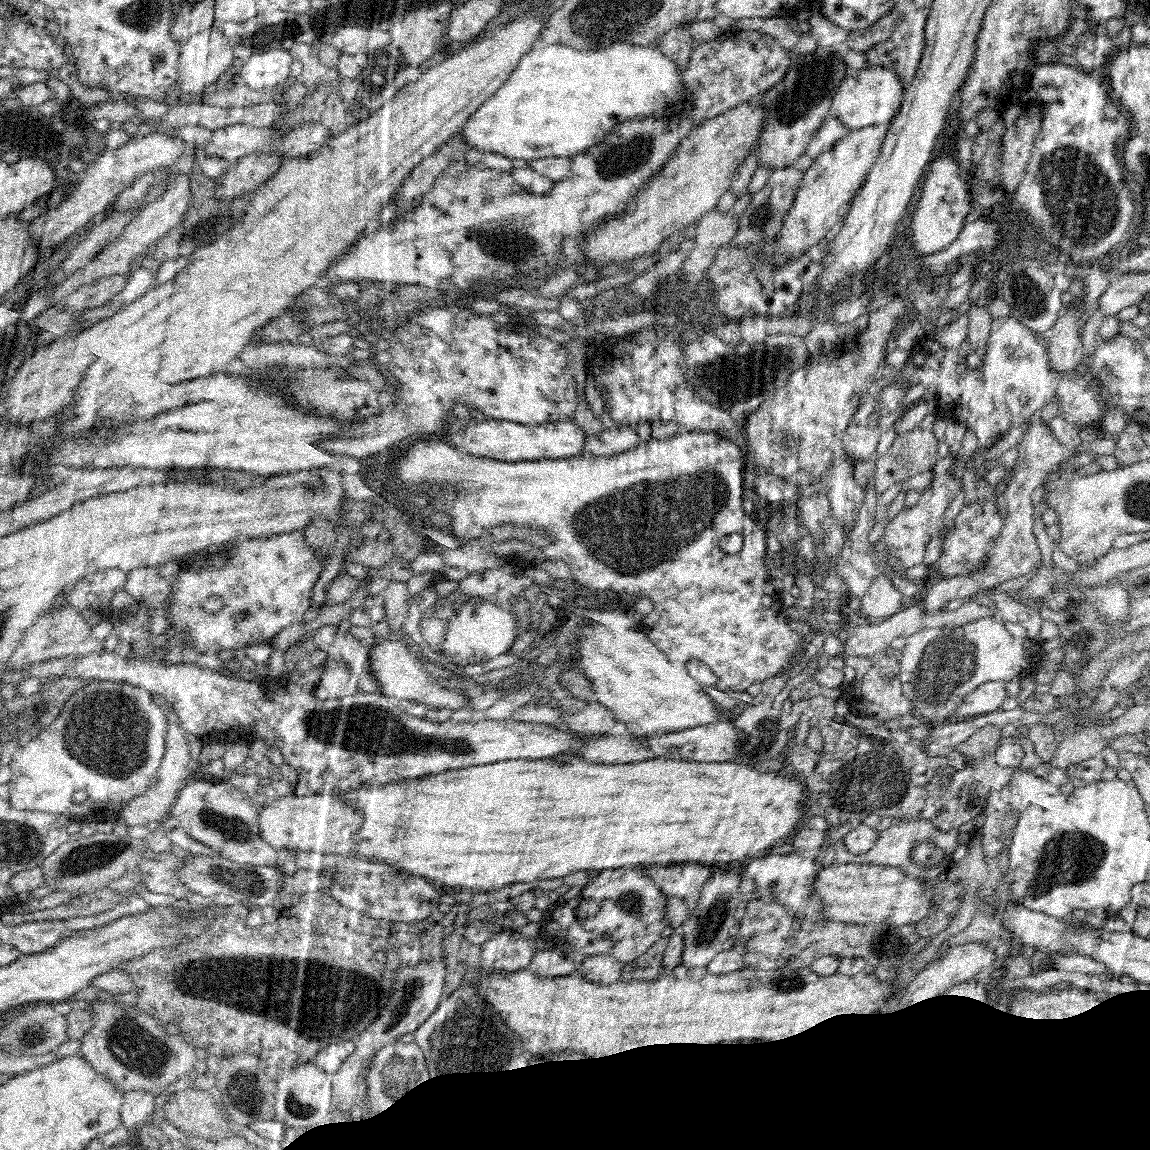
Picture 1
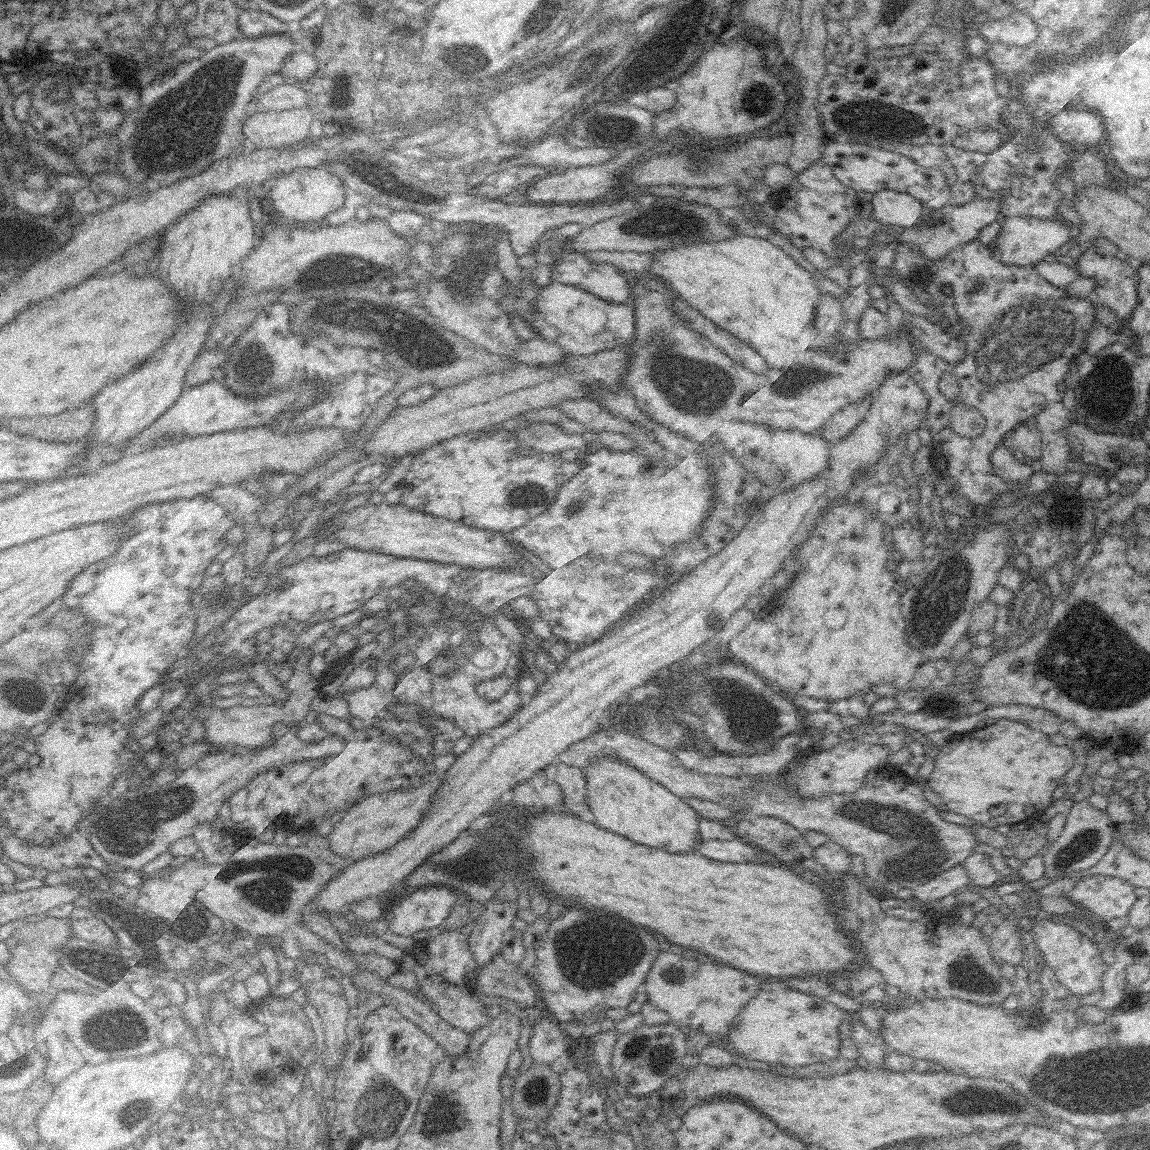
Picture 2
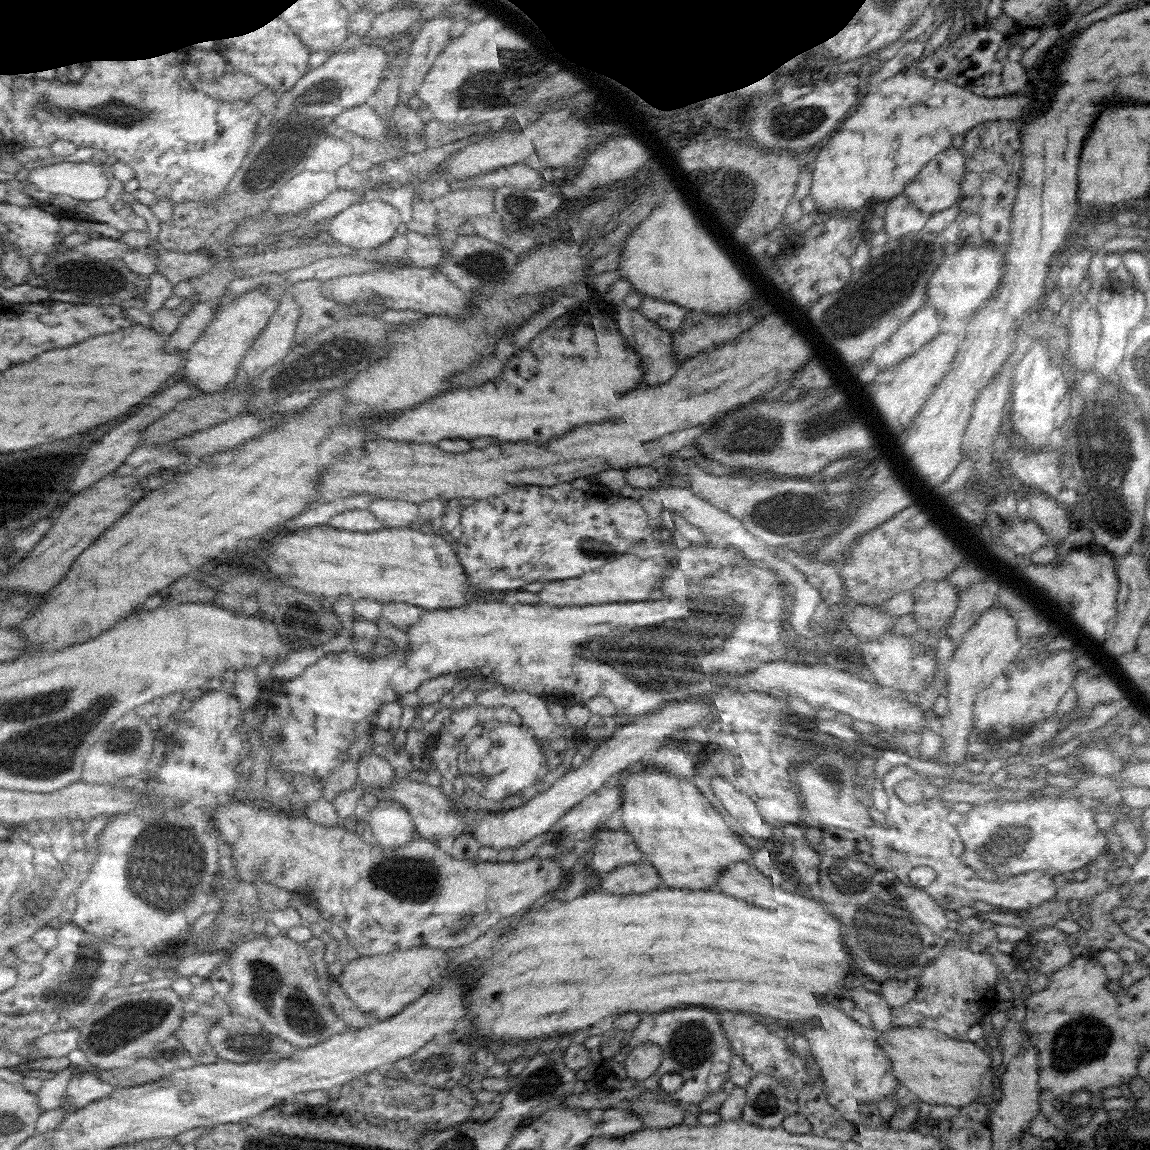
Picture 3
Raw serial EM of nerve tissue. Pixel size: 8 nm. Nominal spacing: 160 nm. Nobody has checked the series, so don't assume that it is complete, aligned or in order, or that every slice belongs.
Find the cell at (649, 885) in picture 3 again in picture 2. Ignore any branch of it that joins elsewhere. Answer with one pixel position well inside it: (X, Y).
(540, 791)

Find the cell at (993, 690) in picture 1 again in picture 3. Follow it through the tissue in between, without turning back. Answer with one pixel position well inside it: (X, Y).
(922, 836)

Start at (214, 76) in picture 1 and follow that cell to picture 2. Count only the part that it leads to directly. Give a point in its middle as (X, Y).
(278, 129)

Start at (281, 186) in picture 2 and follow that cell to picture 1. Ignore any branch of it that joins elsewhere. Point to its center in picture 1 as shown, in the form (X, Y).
(268, 68)

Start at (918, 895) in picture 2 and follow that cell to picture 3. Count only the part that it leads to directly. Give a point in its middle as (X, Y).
(956, 992)

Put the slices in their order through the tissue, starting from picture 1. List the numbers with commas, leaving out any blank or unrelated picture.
1, 3, 2

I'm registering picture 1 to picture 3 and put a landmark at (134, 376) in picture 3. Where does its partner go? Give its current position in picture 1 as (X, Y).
(35, 245)

